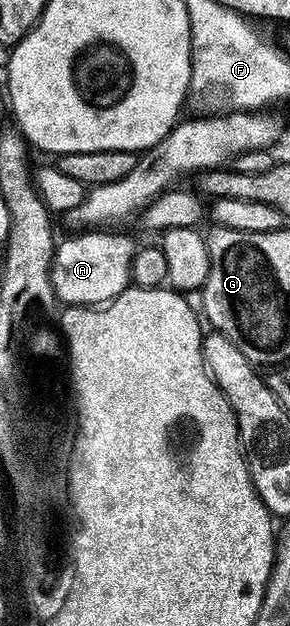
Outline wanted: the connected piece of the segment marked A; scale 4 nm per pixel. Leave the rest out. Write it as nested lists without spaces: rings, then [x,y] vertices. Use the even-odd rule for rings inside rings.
[[[84,231],[81,237],[62,240],[55,246],[51,279],[55,300],[68,307],[103,307],[130,288],[132,260],[138,245],[120,231]]]

